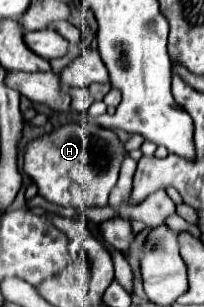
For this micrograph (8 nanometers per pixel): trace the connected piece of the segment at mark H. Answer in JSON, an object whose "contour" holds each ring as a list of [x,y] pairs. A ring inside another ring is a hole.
{"contour":[[[93,121],[67,123],[27,145],[25,173],[35,181],[39,195],[45,201],[63,207],[91,209],[107,203],[109,193],[117,183],[123,155],[123,143],[109,129],[103,129]]]}

